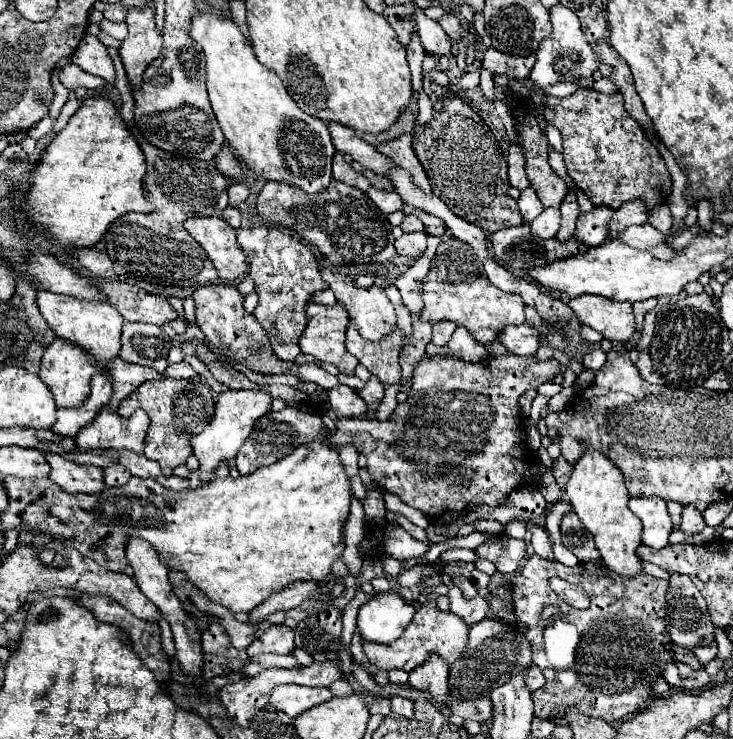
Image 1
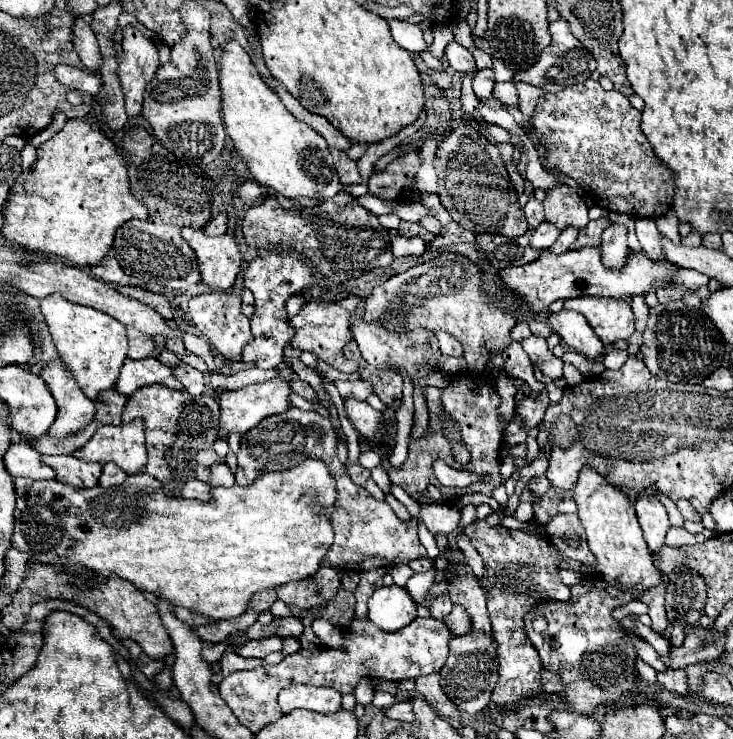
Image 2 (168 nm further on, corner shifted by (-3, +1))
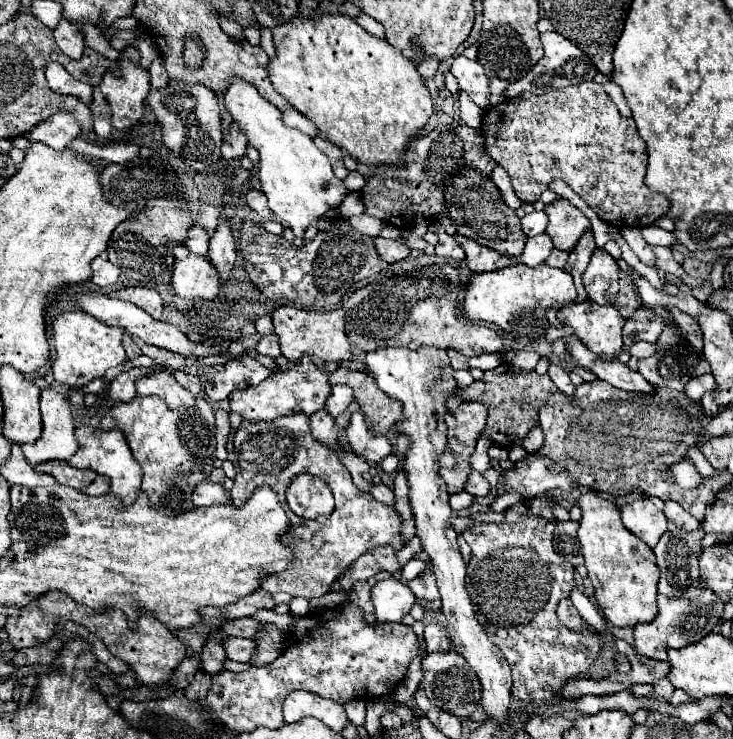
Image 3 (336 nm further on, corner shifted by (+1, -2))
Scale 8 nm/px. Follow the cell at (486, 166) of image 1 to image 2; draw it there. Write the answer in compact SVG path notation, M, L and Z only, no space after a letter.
M472 120L472 122L460 122L456 128L452 128L446 136L446 158L436 158L436 174L438 174L438 196L440 202L448 208L450 216L460 222L464 228L480 234L480 232L492 232L502 234L508 238L518 238L528 230L528 222L524 216L522 206L518 204L518 194L514 192L514 186L510 184L506 166L500 158L498 144L488 132L490 124L484 120Z

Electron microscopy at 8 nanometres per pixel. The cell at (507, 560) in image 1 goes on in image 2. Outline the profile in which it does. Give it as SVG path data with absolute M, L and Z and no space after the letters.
M476 520L464 530L486 566L480 586L486 592L492 636L498 642L500 660L500 678L491 692L491 701L504 705L510 703L510 698L526 695L524 692L540 692L542 664L536 648L526 636L522 616L528 612L528 608L538 604L538 600L570 600L572 594L570 588L558 576L558 566L562 560L558 556L558 550L546 536L510 530L504 526L490 526L486 520Z

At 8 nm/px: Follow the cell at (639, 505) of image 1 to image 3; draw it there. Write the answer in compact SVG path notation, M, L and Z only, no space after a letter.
M638 499L620 507L622 523L628 531L640 537L648 547L656 547L660 537L668 531L666 517L650 499Z

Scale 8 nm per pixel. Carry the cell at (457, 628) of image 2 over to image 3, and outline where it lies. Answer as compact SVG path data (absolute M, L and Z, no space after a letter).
M426 625L424 631L424 639L426 639L426 651L428 653L436 653L436 651L448 651L450 649L450 641L446 637L446 631L442 625Z

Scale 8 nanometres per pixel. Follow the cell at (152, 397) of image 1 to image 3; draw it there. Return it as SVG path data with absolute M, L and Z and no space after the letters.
M136 397L130 403L120 403L110 407L102 421L102 431L120 429L128 441L128 447L134 459L140 463L144 481L142 489L148 493L150 507L166 515L180 515L194 509L192 489L208 481L208 475L214 469L214 451L216 451L216 425L214 411L206 399L198 399L194 409L172 411L158 397Z

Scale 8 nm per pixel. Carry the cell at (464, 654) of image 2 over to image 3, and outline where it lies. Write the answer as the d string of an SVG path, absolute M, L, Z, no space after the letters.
M454 651L446 653L430 653L422 659L422 679L420 689L426 693L430 701L434 701L442 711L448 711L456 717L472 715L480 705L480 683L466 659Z

